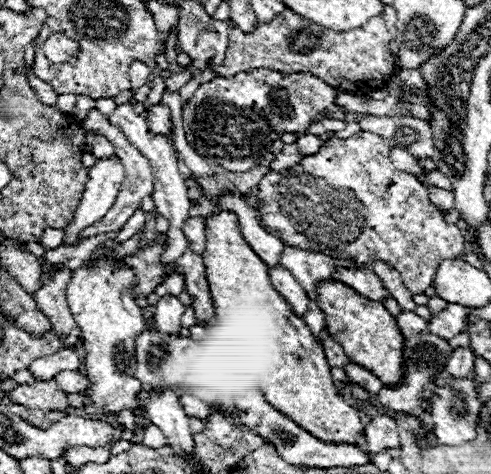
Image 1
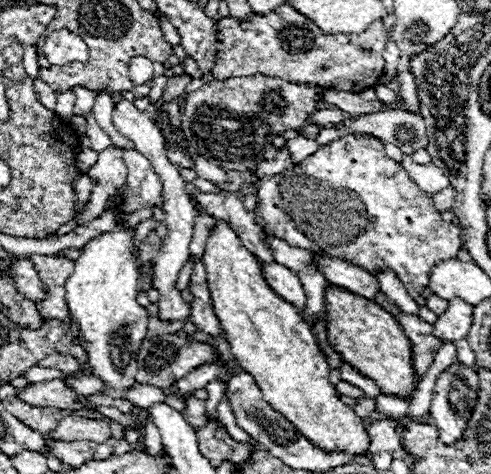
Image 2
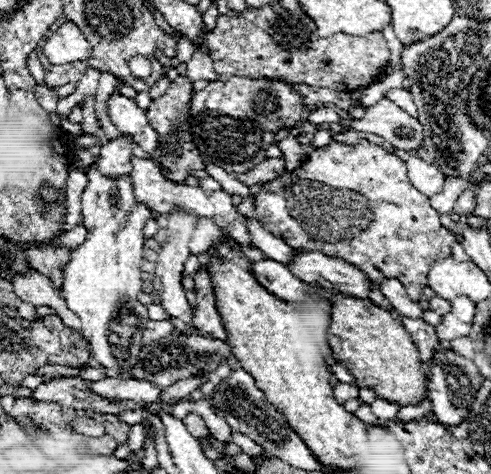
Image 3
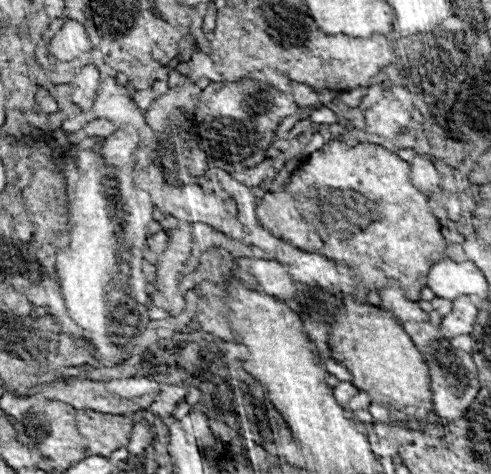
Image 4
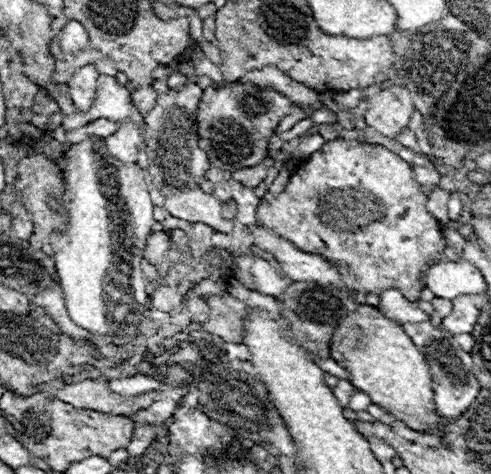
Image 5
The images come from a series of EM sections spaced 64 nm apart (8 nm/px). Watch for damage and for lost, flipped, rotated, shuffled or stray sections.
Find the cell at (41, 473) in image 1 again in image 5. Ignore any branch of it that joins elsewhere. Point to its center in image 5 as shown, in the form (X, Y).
(7, 448)

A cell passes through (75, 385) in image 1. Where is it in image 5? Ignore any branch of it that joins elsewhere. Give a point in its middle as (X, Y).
(136, 385)

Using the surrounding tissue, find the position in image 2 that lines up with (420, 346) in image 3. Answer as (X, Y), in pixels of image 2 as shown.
(420, 346)

